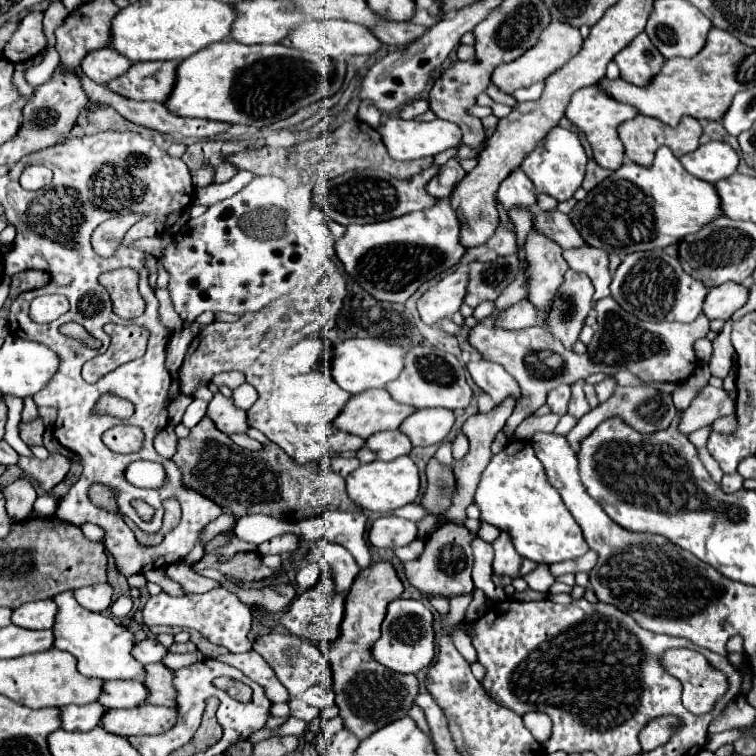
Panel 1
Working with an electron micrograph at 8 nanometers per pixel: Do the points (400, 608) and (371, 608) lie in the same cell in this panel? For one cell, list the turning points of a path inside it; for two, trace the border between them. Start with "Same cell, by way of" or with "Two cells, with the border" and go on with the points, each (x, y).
Two cells, with the border (404, 596), (394, 599), (388, 605), (385, 619), (381, 624), (381, 637), (376, 641), (371, 652), (374, 659), (389, 670), (405, 675), (416, 675)

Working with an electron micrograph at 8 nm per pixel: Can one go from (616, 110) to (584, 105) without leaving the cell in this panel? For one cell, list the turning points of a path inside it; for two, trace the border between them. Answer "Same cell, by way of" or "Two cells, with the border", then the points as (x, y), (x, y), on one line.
Same cell, by way of (600, 103)

